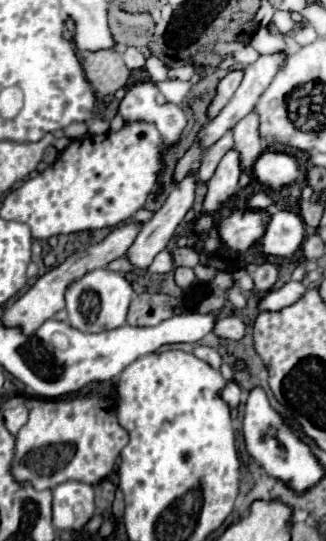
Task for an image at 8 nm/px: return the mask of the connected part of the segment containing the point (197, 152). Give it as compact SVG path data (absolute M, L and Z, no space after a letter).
M192 144L190 150L184 154L184 158L178 160L178 166L176 166L176 172L174 172L174 180L180 182L188 172L196 172L198 166L200 166L200 160L202 160L202 150L198 144Z

